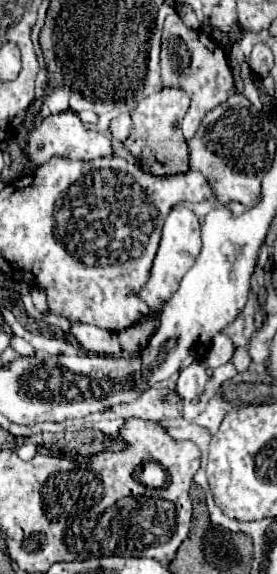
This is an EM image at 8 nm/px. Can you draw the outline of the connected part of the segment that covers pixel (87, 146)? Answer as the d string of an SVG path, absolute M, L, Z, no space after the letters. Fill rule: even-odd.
M64 111L58 115L50 115L46 119L42 119L40 125L34 127L32 137L30 137L30 151L28 157L36 163L36 165L44 165L52 155L62 155L62 157L70 157L70 159L82 159L82 161L92 161L98 157L112 157L114 149L112 149L112 139L86 127L80 117L72 111Z

